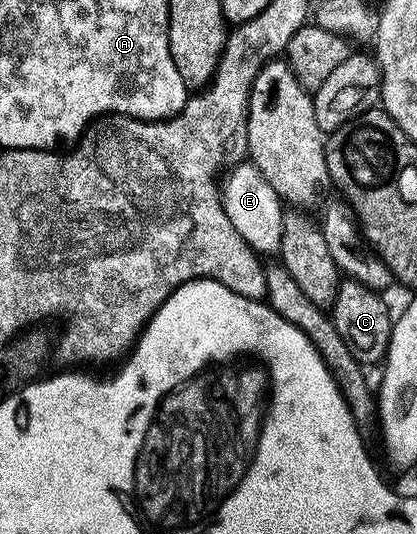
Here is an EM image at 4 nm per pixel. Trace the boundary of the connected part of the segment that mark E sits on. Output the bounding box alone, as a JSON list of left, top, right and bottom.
[219,162,285,257]

